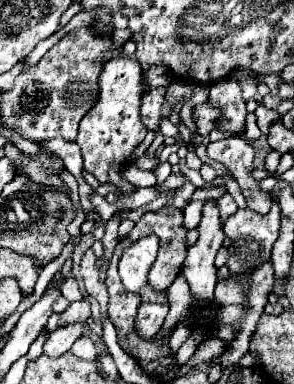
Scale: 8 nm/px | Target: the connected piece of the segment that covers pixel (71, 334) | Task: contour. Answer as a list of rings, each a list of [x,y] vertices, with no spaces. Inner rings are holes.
[[[73,324],[69,328],[57,328],[57,330],[49,332],[49,336],[47,336],[45,344],[43,344],[43,354],[47,354],[49,358],[63,356],[65,352],[69,352],[73,342],[81,334],[83,334],[83,324]]]

